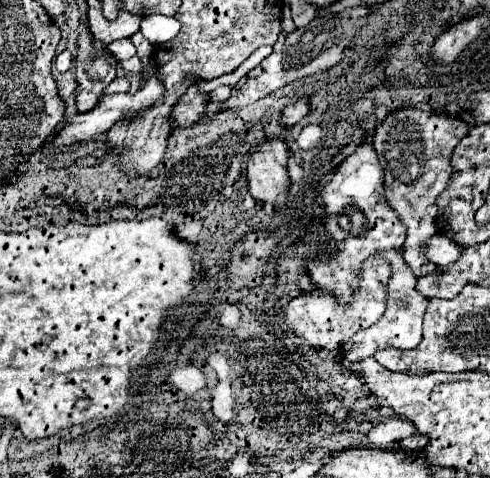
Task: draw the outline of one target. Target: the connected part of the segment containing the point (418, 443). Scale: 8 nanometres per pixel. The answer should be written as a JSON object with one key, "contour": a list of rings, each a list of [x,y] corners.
{"contour":[[[416,433],[416,435],[410,435],[410,437],[406,437],[406,439],[402,439],[400,441],[400,447],[404,449],[404,451],[420,451],[420,449],[424,449],[426,445],[428,445],[428,437],[426,435],[422,435],[422,433]]]}

